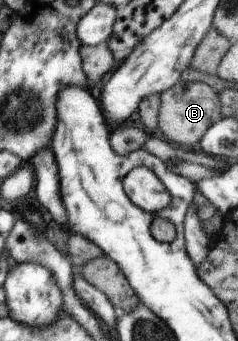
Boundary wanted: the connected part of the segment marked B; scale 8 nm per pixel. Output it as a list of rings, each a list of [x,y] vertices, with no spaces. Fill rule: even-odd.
[[[179,81],[168,90],[160,93],[160,107],[158,107],[157,128],[166,138],[182,145],[182,147],[194,147],[206,132],[220,119],[218,111],[219,98],[207,84],[200,82],[188,83]]]

